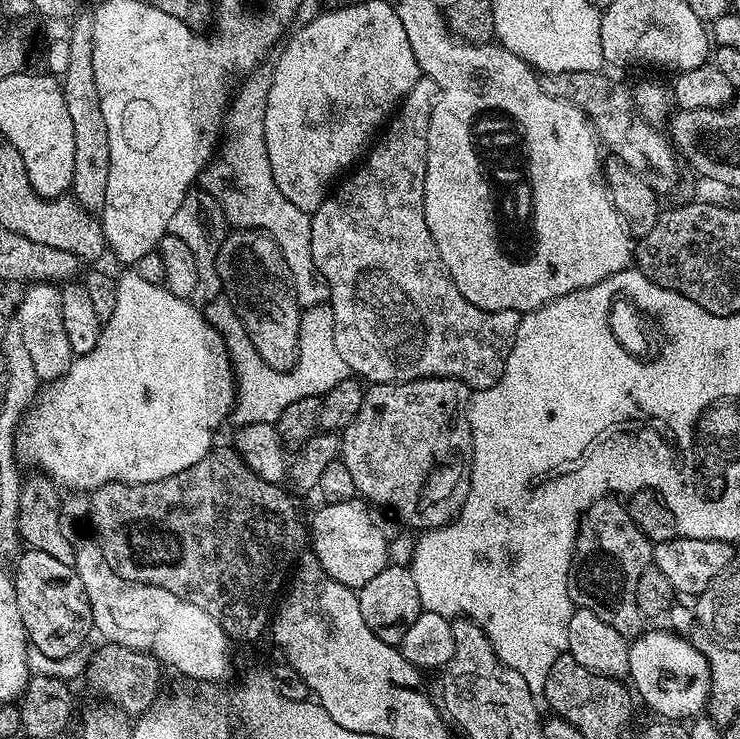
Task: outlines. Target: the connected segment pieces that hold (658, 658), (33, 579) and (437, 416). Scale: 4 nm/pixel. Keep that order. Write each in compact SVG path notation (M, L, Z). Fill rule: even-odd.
M671 630L648 631L641 631L628 645L630 666L627 679L635 695L639 699L641 696L656 711L655 715L665 720L684 722L699 717L705 711L710 690L706 658L696 649L695 643L683 635Z
M28 548L16 558L14 583L18 614L22 614L22 626L28 635L29 645L42 650L42 654L51 660L75 657L88 631L91 633L94 628L90 602L86 598L86 590L82 590L82 578L78 578L73 565L58 562L58 558L53 558L51 554L42 554L42 550Z
M449 376L371 385L358 418L340 436L339 459L350 470L357 493L373 505L393 508L401 525L427 530L449 524L470 490L469 399L470 389Z

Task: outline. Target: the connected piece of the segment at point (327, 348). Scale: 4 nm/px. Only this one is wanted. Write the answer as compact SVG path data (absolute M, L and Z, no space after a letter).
M215 296L203 305L205 320L218 330L228 351L228 361L232 364L232 374L236 382L236 398L232 405L230 420L236 428L248 424L275 424L276 419L298 398L325 396L338 382L349 379L350 373L342 354L334 346L334 314L327 303L321 302L305 307L300 313L300 333L294 366L288 371L274 370L262 362L262 354L254 350L254 342L244 334L238 314L230 306L227 296Z

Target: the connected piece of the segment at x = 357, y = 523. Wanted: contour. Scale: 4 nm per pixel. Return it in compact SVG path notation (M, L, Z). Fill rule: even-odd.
M357 498L333 504L321 503L319 507L320 509L312 516L312 524L310 520L310 551L318 558L318 562L322 562L322 570L326 570L326 574L334 578L334 582L342 582L342 586L353 590L366 586L370 578L382 574L382 570L390 563L390 542L379 530L376 524L377 517L368 513L369 505L363 499Z

